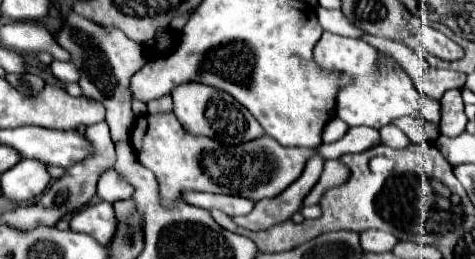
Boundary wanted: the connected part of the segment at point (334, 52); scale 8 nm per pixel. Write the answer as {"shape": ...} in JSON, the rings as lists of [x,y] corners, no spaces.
{"shape":[[[322,33],[320,41],[314,47],[316,65],[324,71],[342,73],[350,81],[338,91],[336,97],[336,117],[344,119],[348,127],[366,125],[372,129],[380,129],[392,123],[398,117],[414,117],[424,119],[436,127],[440,127],[440,101],[426,99],[412,83],[410,75],[396,63],[392,69],[384,71],[384,53],[360,39],[342,37],[334,33]]]}

